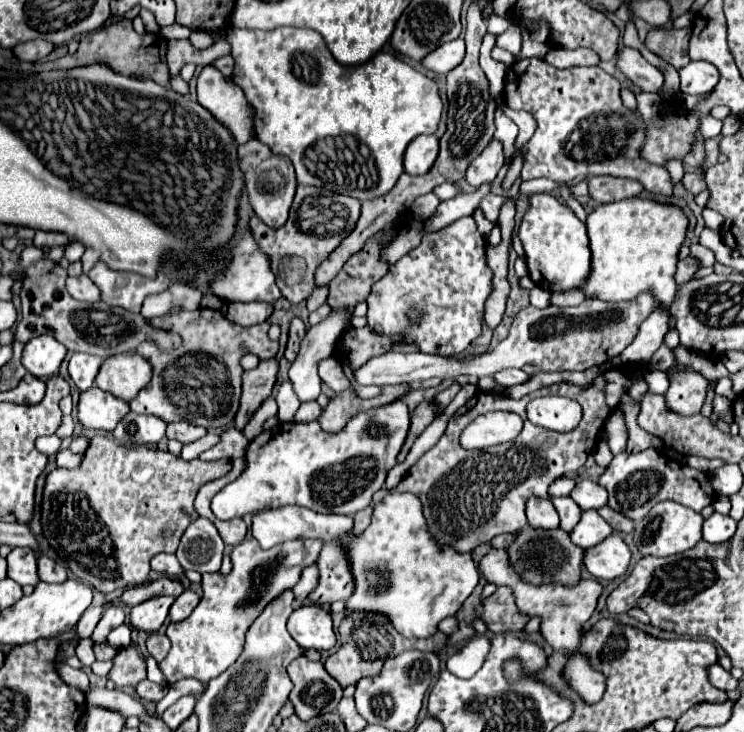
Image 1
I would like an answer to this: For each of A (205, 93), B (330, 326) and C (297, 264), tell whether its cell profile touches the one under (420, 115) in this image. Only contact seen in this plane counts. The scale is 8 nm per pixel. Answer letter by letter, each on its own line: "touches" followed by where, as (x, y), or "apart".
A: touches (247, 102)
B: apart
C: touches (330, 190)

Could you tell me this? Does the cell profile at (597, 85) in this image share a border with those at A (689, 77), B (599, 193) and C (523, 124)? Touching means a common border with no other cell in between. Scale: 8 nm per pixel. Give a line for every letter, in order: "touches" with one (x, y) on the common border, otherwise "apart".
A: apart
B: touches (620, 177)
C: touches (527, 112)

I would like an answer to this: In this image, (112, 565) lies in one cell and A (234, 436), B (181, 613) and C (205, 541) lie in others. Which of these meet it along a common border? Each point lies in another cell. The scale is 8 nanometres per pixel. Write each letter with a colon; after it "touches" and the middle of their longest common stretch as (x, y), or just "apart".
A: touches (215, 459)
B: apart
C: touches (183, 533)

